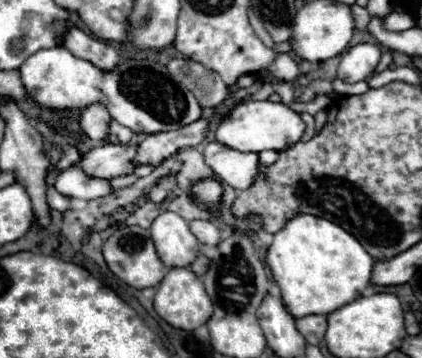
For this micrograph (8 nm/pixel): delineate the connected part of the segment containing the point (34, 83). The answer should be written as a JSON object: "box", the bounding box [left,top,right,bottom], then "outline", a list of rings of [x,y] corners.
{"box":[19,46,201,134],"outline":[[[55,46],[29,56],[19,66],[19,74],[27,96],[35,104],[51,110],[65,110],[87,108],[93,102],[103,102],[113,120],[137,134],[183,128],[201,116],[201,106],[195,96],[187,88],[179,88],[163,64],[151,60],[127,60],[113,72],[101,72],[91,62],[73,56],[67,48]]]}

